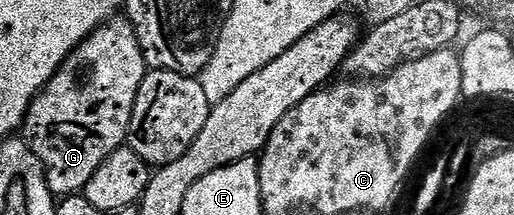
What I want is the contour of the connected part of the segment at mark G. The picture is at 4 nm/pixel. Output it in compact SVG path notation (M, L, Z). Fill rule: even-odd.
M109 19L64 60L46 88L33 99L24 116L22 133L28 148L44 165L49 191L56 199L83 194L94 171L127 142L134 103L149 69L132 22Z

